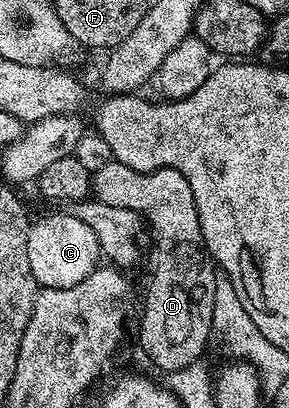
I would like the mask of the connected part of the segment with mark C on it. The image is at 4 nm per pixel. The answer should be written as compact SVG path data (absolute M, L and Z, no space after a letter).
M68 212L49 214L30 225L27 258L32 275L42 289L74 287L97 269L101 255L95 232Z

